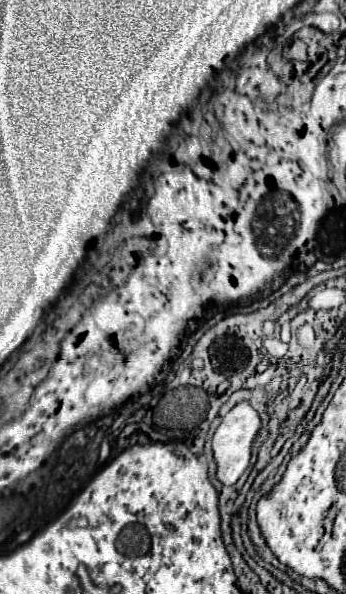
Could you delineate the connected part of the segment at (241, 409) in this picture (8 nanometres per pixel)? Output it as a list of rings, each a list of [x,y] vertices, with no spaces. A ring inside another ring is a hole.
[[[237,404],[219,424],[215,436],[213,436],[213,456],[217,462],[217,480],[223,486],[233,486],[239,476],[245,472],[245,468],[249,466],[249,458],[251,458],[251,444],[253,438],[257,436],[257,430],[261,426],[261,420],[257,416],[257,412],[249,406],[249,404]]]

